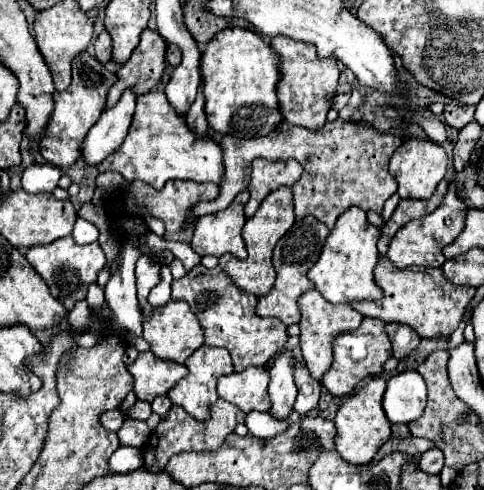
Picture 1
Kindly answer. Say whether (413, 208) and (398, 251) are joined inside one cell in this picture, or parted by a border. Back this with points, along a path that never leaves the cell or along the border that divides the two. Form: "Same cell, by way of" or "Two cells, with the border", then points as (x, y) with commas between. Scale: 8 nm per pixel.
Two cells, with the border (391, 238), (406, 223), (425, 217), (428, 213), (434, 211), (436, 207), (439, 207), (444, 195), (447, 193), (449, 183)

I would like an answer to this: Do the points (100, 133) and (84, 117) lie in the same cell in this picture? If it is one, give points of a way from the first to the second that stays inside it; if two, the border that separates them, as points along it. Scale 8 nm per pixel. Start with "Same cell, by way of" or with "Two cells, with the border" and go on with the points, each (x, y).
Two cells, with the border (82, 161), (84, 139), (86, 139), (88, 131), (98, 122), (105, 108), (107, 108)

